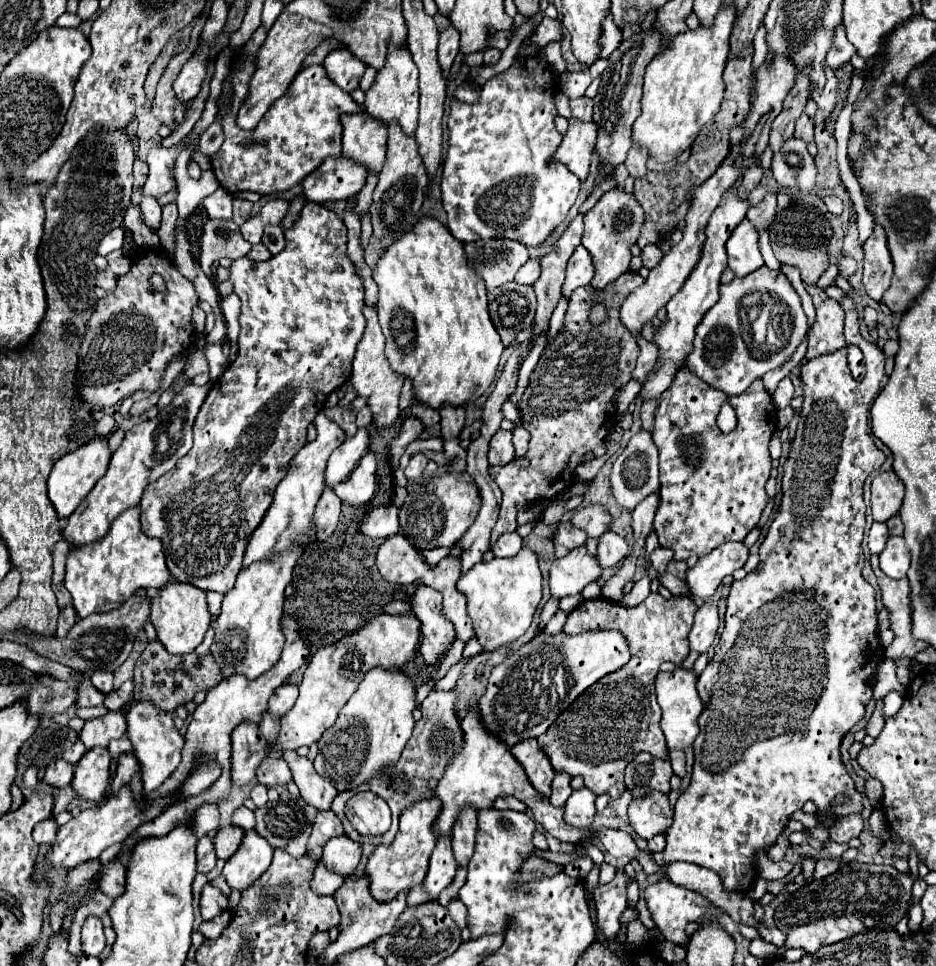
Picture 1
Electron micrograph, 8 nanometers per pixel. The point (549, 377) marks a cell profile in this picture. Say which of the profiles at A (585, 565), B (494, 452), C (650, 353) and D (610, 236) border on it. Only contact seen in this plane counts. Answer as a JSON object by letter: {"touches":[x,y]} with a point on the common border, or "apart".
{"A":"apart","B":{"touches":[504,464]},"C":{"touches":[637,356]},"D":{"touches":[609,283]}}

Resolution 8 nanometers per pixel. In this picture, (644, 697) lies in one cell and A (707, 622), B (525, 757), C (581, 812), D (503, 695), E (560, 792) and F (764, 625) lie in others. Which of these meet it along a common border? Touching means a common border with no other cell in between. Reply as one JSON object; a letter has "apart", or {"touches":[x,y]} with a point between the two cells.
{"A":{"touches":[691,628]},"B":{"touches":[545,754]},"C":{"touches":[591,790]},"D":{"touches":[602,676]},"E":{"touches":[565,772]},"F":"apart"}

